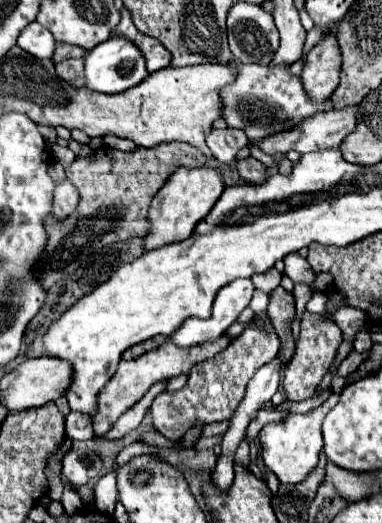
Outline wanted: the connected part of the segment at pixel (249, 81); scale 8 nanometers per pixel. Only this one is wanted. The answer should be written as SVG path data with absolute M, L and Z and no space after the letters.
M238 64L236 80L220 90L220 102L226 126L242 128L250 140L260 140L260 136L292 130L292 126L298 126L304 118L334 108L330 100L316 106L316 102L308 98L300 76L290 72L290 66L270 68L260 64Z

